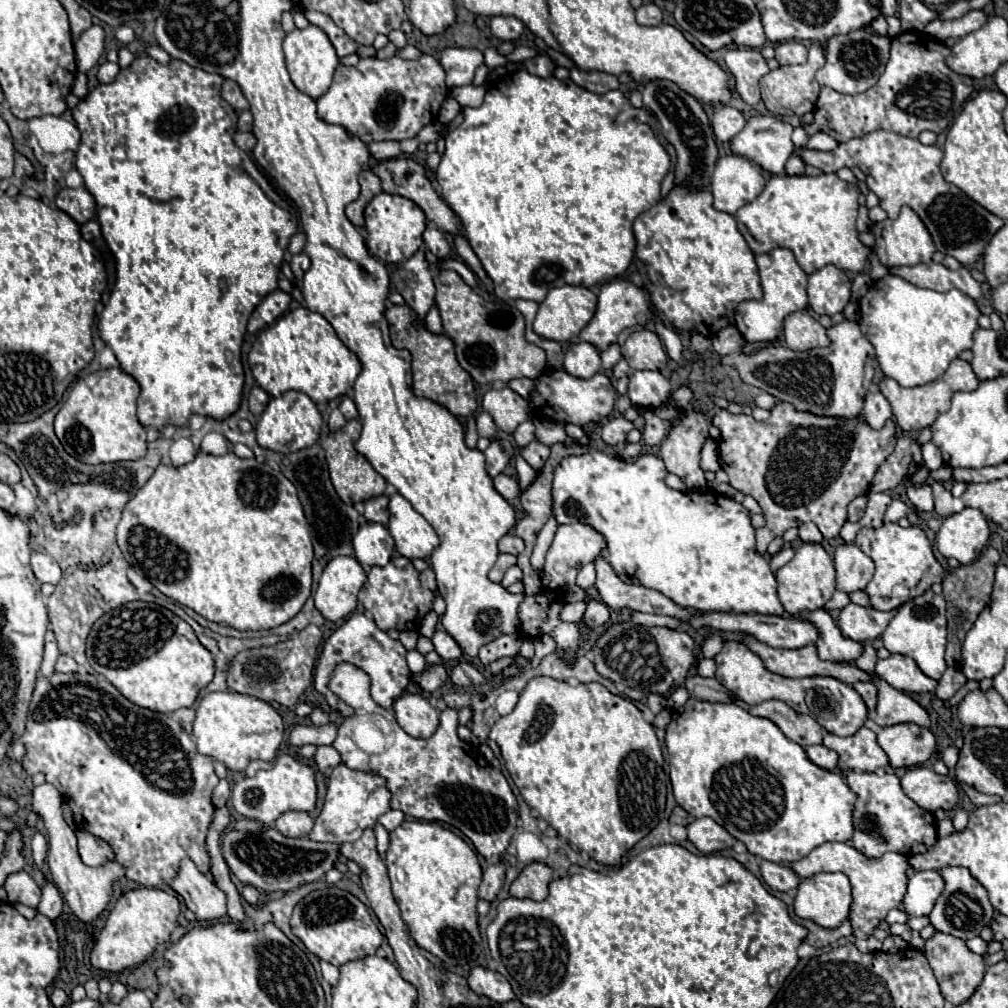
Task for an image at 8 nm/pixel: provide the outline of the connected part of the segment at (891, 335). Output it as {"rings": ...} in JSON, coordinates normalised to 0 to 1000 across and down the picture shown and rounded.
{"rings":[[[880,272],[878,276],[866,280],[862,290],[854,296],[852,308],[854,308],[852,325],[866,341],[876,371],[890,377],[894,383],[914,383],[934,375],[941,359],[947,357],[955,347],[963,345],[965,329],[971,325],[969,317],[973,313],[967,298],[953,288],[928,290],[928,288],[906,284],[888,272]]]}

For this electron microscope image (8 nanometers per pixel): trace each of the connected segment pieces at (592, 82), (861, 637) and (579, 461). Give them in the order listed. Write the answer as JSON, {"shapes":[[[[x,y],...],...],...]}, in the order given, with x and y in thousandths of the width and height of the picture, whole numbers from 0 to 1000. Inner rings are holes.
{"shapes":[[[[568,67],[566,71],[566,79],[572,85],[578,85],[582,89],[588,89],[590,93],[600,93],[605,89],[614,88],[615,81],[613,76],[600,71],[576,71],[572,67]]],[[[840,599],[834,605],[830,619],[832,619],[836,631],[840,631],[844,635],[860,637],[860,635],[868,635],[876,629],[876,625],[880,623],[880,619],[888,611],[888,607],[890,607],[890,603],[876,607],[876,605],[868,605],[868,603],[856,603],[850,599]]],[[[584,446],[576,452],[559,454],[557,460],[551,464],[551,470],[549,470],[549,510],[551,510],[551,516],[555,520],[566,520],[566,518],[576,516],[578,520],[588,522],[602,536],[602,546],[598,548],[598,554],[608,562],[608,565],[612,567],[612,571],[618,577],[636,579],[640,583],[652,585],[652,587],[666,593],[670,599],[674,599],[678,603],[689,603],[693,607],[753,607],[753,609],[771,609],[771,611],[779,609],[779,605],[777,605],[777,601],[771,593],[771,577],[769,577],[769,571],[763,563],[763,558],[749,546],[749,526],[745,522],[743,508],[735,500],[731,500],[723,494],[717,494],[709,486],[703,486],[703,490],[701,488],[686,488],[684,490],[684,488],[666,486],[660,480],[660,472],[662,472],[662,466],[658,462],[658,456],[652,454],[652,452],[646,452],[646,450],[636,450],[630,458],[622,458],[618,454],[606,454],[606,452],[602,452],[600,448],[594,448],[594,446]]]]}

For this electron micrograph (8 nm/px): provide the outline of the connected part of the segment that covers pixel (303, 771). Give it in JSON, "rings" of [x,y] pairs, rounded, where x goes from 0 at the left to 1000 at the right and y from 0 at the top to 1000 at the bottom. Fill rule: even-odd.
{"rings":[[[277,748],[269,764],[259,764],[251,772],[237,774],[229,784],[229,798],[235,808],[243,812],[257,813],[269,819],[279,808],[289,804],[309,806],[314,796],[314,776],[313,766],[307,758],[301,758],[295,748]]]}

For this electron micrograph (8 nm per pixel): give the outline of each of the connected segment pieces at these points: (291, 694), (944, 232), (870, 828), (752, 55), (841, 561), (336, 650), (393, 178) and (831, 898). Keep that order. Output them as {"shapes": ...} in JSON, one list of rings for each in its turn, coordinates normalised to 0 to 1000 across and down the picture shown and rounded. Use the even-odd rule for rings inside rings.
{"shapes":[[[[309,619],[297,629],[273,641],[241,645],[229,655],[225,663],[225,681],[237,688],[247,688],[259,694],[273,694],[289,702],[295,698],[297,690],[309,679],[316,639],[318,639],[318,625]]],[[[868,129],[854,137],[844,137],[842,141],[832,143],[824,151],[793,147],[789,147],[789,151],[799,159],[799,163],[805,163],[816,171],[854,167],[860,175],[862,188],[870,192],[874,206],[884,218],[892,214],[896,202],[904,204],[924,230],[930,248],[949,256],[953,262],[965,262],[975,252],[975,244],[981,240],[981,236],[995,224],[993,216],[979,210],[949,185],[936,179],[932,167],[936,151],[930,145],[916,145],[912,139],[880,129]]],[[[842,766],[840,779],[850,788],[848,804],[846,804],[846,831],[844,837],[854,847],[862,851],[876,849],[878,845],[890,845],[896,849],[904,849],[910,845],[920,845],[930,835],[928,819],[924,819],[924,810],[914,804],[906,794],[898,790],[894,784],[894,776],[888,768],[872,770],[862,766]]],[[[721,50],[719,63],[729,75],[729,89],[741,103],[751,103],[755,99],[753,79],[763,71],[759,58],[753,50]]],[[[836,540],[828,548],[828,565],[830,565],[830,585],[850,587],[858,585],[866,573],[866,556],[858,552],[848,540]]],[[[350,607],[342,615],[342,619],[336,621],[326,631],[326,635],[322,637],[322,641],[318,645],[318,651],[316,651],[316,657],[314,657],[314,663],[313,663],[313,671],[311,671],[313,685],[322,690],[324,698],[330,704],[336,704],[340,710],[350,710],[350,702],[346,702],[346,698],[342,698],[334,688],[326,687],[326,671],[330,669],[330,663],[334,663],[334,659],[346,657],[352,663],[358,663],[360,667],[366,669],[366,673],[368,673],[368,692],[378,702],[388,702],[388,698],[402,687],[402,683],[410,675],[410,667],[406,665],[406,661],[402,657],[402,649],[404,649],[404,645],[400,643],[400,639],[396,635],[386,633],[384,627],[376,625],[374,619],[368,613],[364,613],[362,609]]],[[[388,157],[388,159],[380,159],[376,161],[374,165],[370,165],[370,171],[376,175],[378,179],[378,185],[384,192],[396,192],[396,194],[402,194],[406,198],[410,198],[420,210],[422,214],[432,220],[438,228],[445,230],[445,232],[457,232],[457,224],[453,222],[453,216],[449,212],[449,208],[434,194],[434,190],[430,188],[426,177],[422,175],[422,167],[416,165],[412,159],[406,159],[406,157]]],[[[814,865],[795,873],[789,889],[789,907],[820,923],[832,921],[842,911],[844,877],[834,865]]]]}

